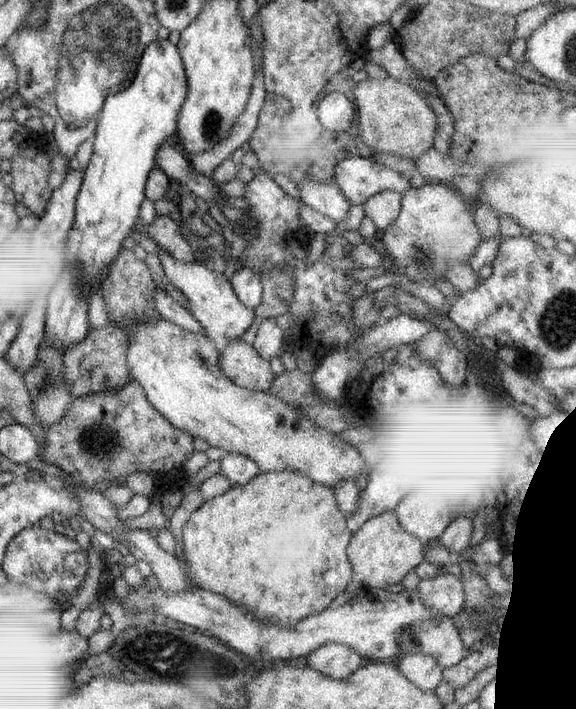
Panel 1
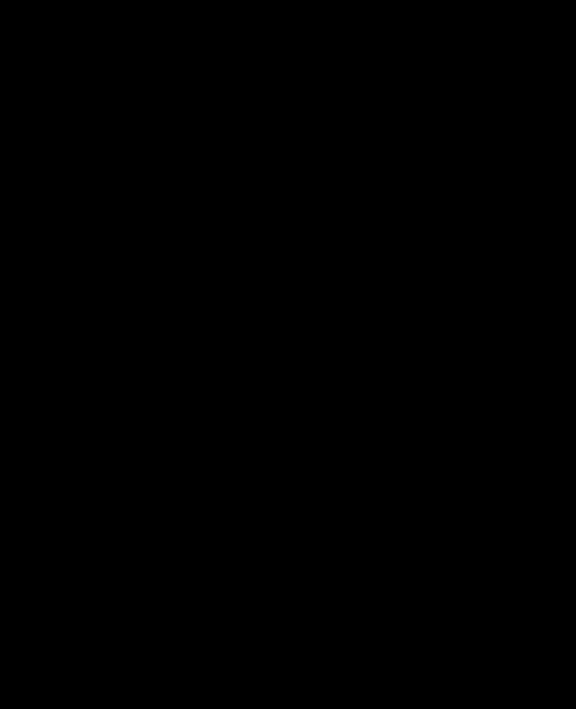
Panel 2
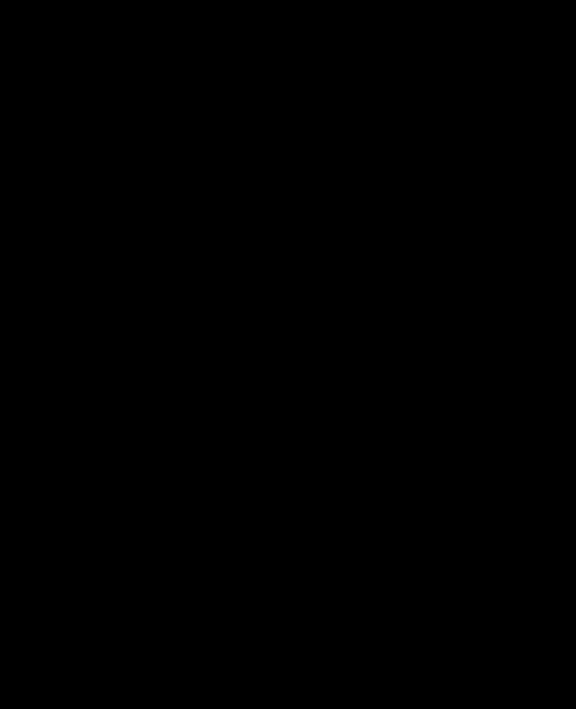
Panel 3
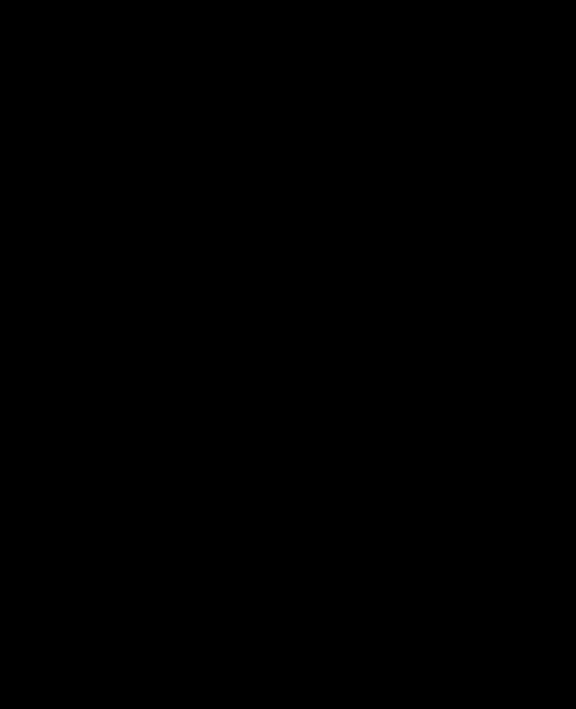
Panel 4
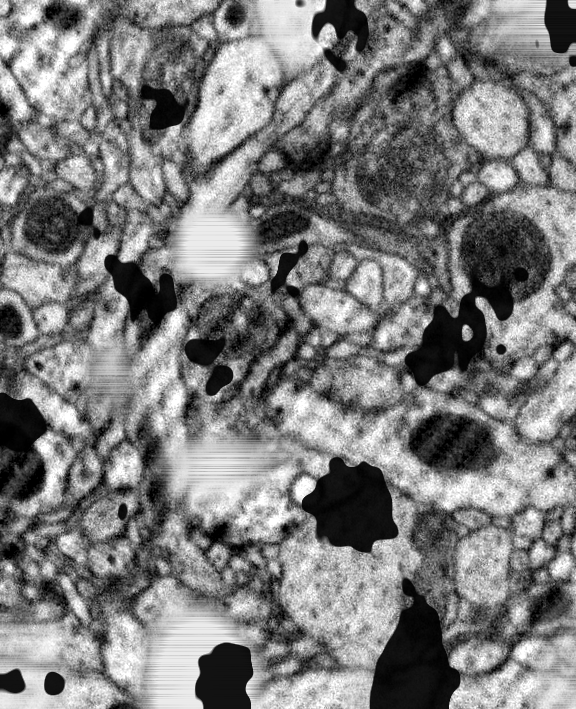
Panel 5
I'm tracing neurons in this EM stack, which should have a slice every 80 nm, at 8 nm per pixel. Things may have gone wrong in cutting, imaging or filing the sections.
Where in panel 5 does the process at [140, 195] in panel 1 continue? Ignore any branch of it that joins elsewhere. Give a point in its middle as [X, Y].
[237, 96]

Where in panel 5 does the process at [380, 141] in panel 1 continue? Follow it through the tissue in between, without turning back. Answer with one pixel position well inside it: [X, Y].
[492, 119]

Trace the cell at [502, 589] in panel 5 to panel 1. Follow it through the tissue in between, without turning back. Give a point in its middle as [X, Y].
[380, 552]

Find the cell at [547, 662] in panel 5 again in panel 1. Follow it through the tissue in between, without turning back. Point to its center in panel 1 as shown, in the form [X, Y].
[423, 672]

